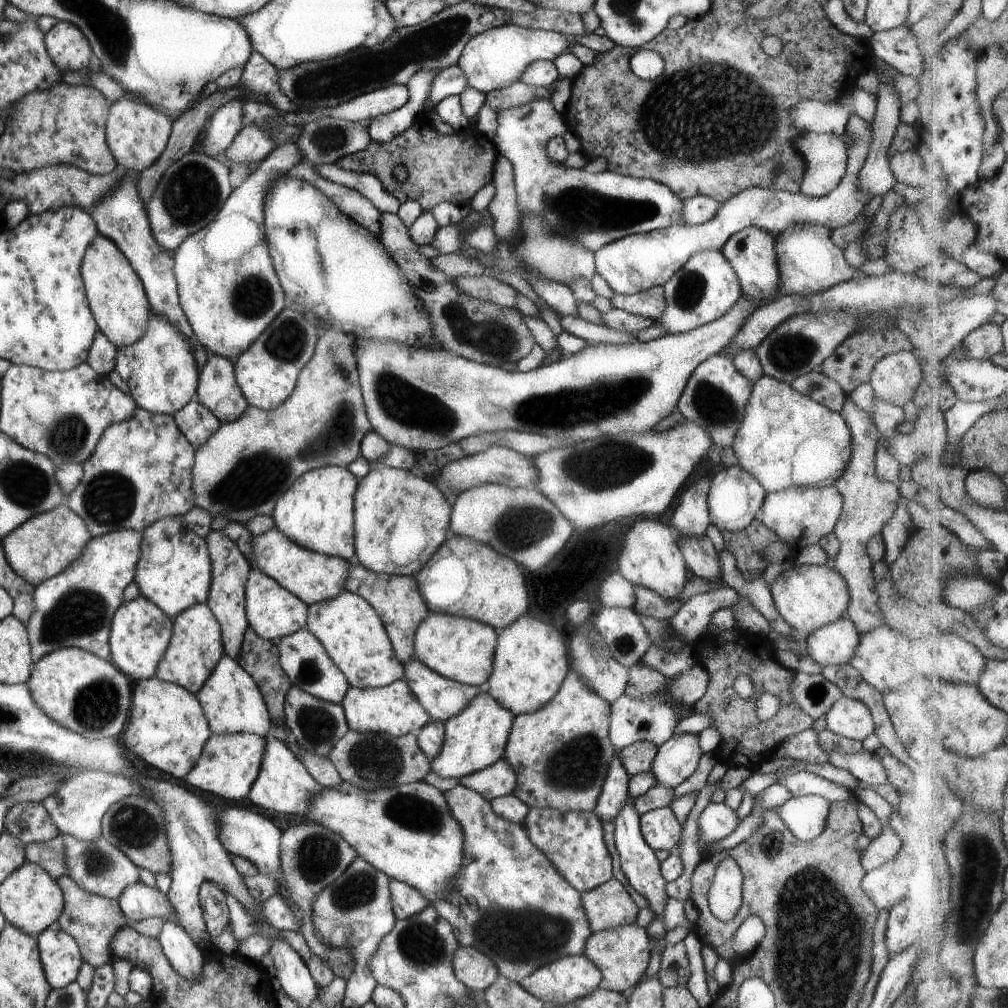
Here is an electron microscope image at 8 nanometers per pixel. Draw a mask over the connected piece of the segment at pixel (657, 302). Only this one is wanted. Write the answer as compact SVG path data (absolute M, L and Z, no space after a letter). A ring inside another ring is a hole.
M657 285L634 295L615 293L610 302L616 309L657 320L665 308L663 286Z

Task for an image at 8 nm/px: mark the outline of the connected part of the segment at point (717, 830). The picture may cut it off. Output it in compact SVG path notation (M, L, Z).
M709 803L698 820L701 837L705 841L725 838L732 834L740 824L739 814L724 803Z

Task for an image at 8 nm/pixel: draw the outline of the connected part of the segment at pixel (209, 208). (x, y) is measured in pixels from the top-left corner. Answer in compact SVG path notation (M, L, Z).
M197 149L176 160L157 181L150 201L147 203L147 218L152 237L164 251L174 251L188 236L207 226L220 211L228 196L233 192L230 186L229 168L220 157L208 157Z

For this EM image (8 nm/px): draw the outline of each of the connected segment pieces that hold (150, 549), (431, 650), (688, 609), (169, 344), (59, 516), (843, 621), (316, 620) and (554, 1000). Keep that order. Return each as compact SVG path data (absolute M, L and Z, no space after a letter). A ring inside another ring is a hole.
M180 515L154 522L142 532L140 561L134 578L141 594L172 620L192 606L207 603L213 567L205 538L188 528Z
M430 611L414 634L415 655L433 672L467 686L485 687L493 670L498 630L481 621Z
M722 585L718 589L708 593L693 595L674 615L670 616L670 626L685 638L685 644L693 644L707 633L707 627L711 620L711 615L720 608L729 608L737 598L740 597L730 586Z
M151 310L144 335L132 345L121 345L115 353L116 372L130 389L138 408L174 415L196 397L200 369L190 337L176 329L163 315Z
M62 503L15 529L3 539L3 548L11 568L36 588L72 565L92 538L84 520Z
M846 615L806 635L808 655L822 667L844 665L855 654L860 638L856 624Z
M344 589L335 598L313 603L308 608L305 628L324 646L328 657L346 676L351 687L384 687L403 679L403 664L394 653L384 624L376 610L359 595Z
M571 955L542 966L519 984L529 994L539 999L545 1007L564 1007L570 1003L575 1004L577 999L586 997L599 989L601 983L600 970L597 970L596 966L588 961L588 958L585 958L584 955Z

